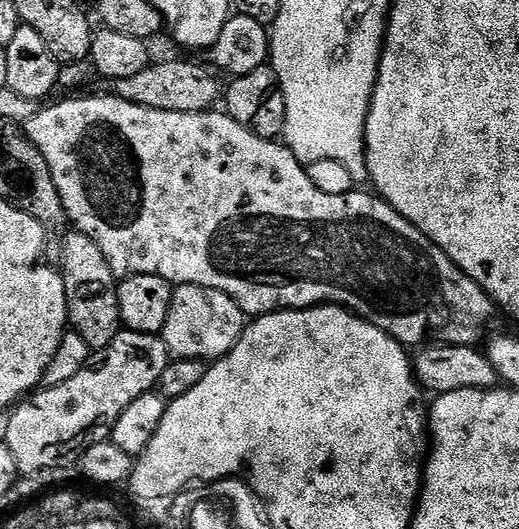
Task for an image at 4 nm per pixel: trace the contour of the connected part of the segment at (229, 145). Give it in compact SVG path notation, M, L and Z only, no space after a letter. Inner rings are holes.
M110 92L99 94L96 98L75 98L79 96L67 96L64 102L55 102L52 106L47 106L44 110L39 110L32 116L28 122L25 122L27 138L41 152L41 156L45 156L45 164L49 164L49 172L53 172L53 184L57 184L57 192L61 192L61 200L65 204L65 212L67 213L70 225L74 227L78 233L89 236L89 240L93 240L97 244L97 248L101 248L101 252L105 252L105 260L109 260L111 270L116 276L126 276L128 274L156 274L161 276L167 282L180 286L200 286L201 288L213 288L217 292L225 292L225 296L229 296L235 301L240 308L243 309L244 315L258 316L260 314L272 314L278 310L304 310L310 306L326 306L334 304L344 306L345 309L351 310L355 314L360 314L365 320L369 320L373 324L377 324L377 328L381 328L387 334L391 334L400 342L404 348L422 348L428 344L438 344L441 346L474 346L478 347L484 341L485 335L488 333L487 325L491 322L491 317L497 314L497 307L491 301L490 296L485 293L482 288L470 278L464 270L457 268L457 264L453 264L453 260L449 260L449 256L441 248L437 248L433 244L433 240L429 240L429 236L422 234L417 227L409 220L405 220L405 216L401 216L391 207L388 202L383 201L382 197L371 194L359 194L352 192L345 195L330 195L317 188L313 184L313 180L307 174L304 163L299 162L293 152L282 141L272 140L270 138L262 138L253 132L249 132L249 128L245 128L241 124L237 124L237 120L233 120L231 115L226 112L208 112L205 114L186 114L185 112L165 112L157 108L145 108L141 104L133 104L124 98L116 98Z

